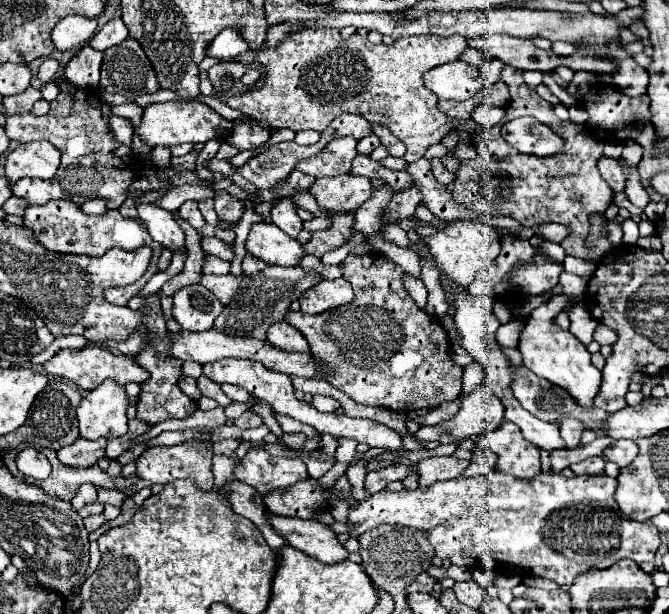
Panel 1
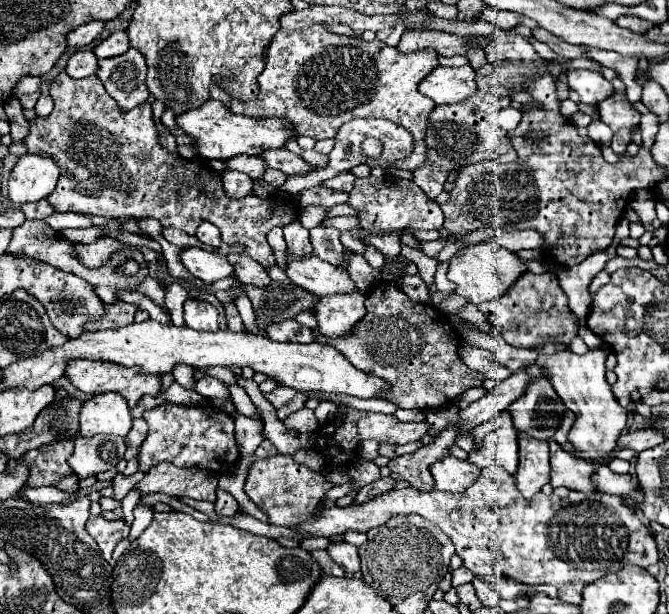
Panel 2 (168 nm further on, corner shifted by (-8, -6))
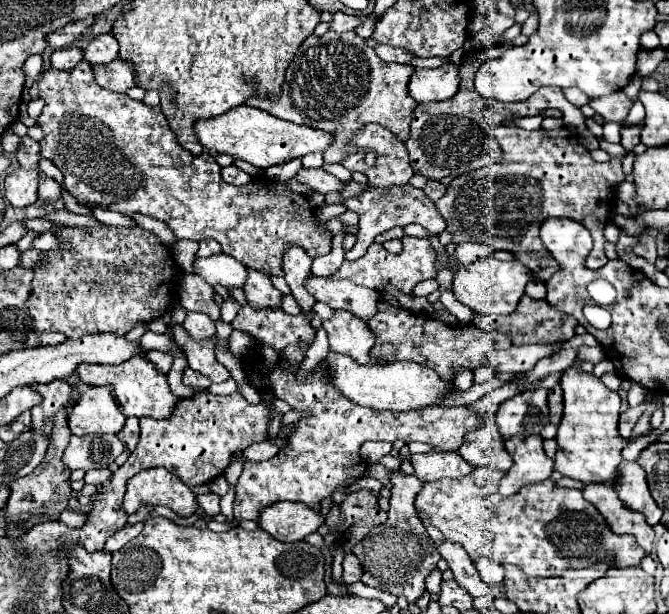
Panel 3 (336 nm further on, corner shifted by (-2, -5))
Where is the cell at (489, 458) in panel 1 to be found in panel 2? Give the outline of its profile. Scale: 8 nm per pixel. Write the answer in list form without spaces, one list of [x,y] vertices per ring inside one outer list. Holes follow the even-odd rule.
[[[501,411],[497,417],[477,425],[477,429],[473,431],[473,441],[475,441],[475,449],[469,453],[469,461],[473,465],[477,465],[479,469],[499,465],[509,473],[517,471],[517,457],[519,457],[517,455],[517,429],[513,429],[513,421],[507,411]]]

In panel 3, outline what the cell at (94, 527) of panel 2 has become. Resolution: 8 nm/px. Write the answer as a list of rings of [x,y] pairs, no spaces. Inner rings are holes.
[[[65,510],[65,512],[59,516],[59,520],[61,520],[65,526],[69,526],[69,528],[81,528],[81,526],[85,526],[87,516],[85,516],[85,514],[79,514],[79,512]]]

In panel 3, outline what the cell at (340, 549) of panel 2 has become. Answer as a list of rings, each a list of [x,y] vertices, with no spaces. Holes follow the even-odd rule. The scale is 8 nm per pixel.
[[[347,554],[345,560],[343,560],[343,576],[341,576],[343,582],[345,582],[345,584],[359,582],[359,580],[361,580],[361,574],[363,574],[363,570],[361,570],[361,566],[359,566],[357,556]]]

